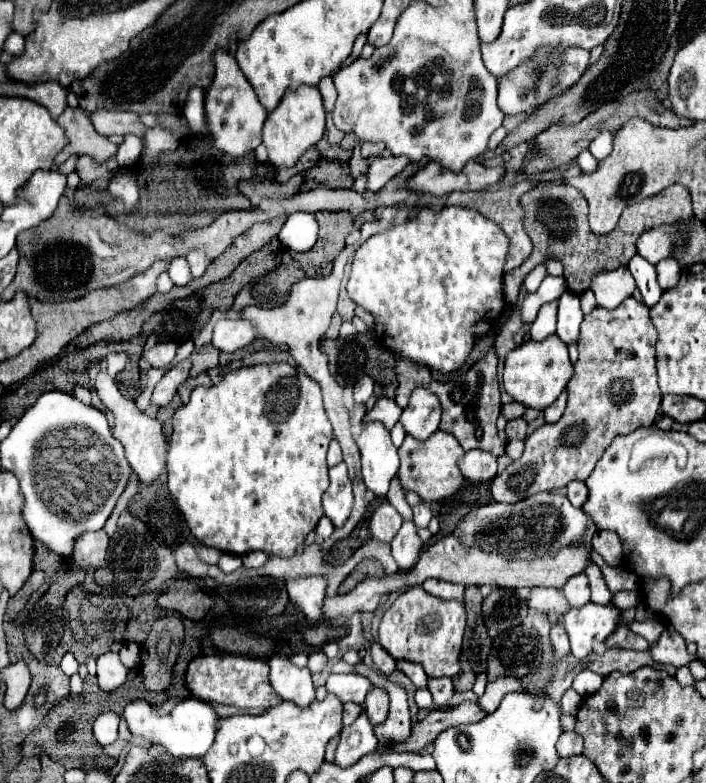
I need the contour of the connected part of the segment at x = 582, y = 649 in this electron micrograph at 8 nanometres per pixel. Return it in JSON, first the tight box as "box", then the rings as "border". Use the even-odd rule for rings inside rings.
{"box":[563,602,621,660],"border":[[[589,602],[583,608],[571,608],[563,616],[563,626],[571,642],[571,654],[583,660],[595,652],[617,628],[619,616],[621,610],[609,604],[601,606]]]}

